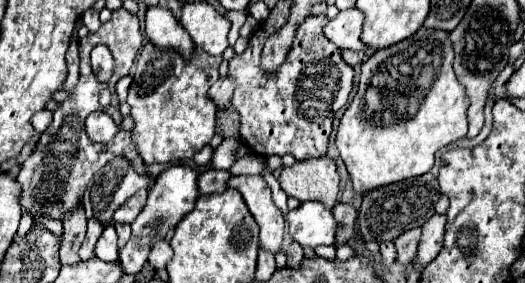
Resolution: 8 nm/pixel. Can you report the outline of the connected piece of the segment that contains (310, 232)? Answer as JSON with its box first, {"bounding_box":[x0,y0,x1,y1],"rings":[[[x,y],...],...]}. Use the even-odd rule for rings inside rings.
{"bounding_box":[288,202,336,248],"rings":[[[302,202],[296,210],[288,212],[288,230],[302,248],[318,248],[318,246],[330,246],[334,244],[336,234],[336,220],[330,210],[326,210],[320,202]]]}

